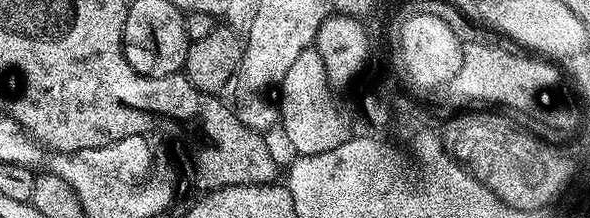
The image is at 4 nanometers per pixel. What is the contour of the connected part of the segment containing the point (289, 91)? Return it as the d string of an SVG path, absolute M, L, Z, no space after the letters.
M314 48L303 50L297 61L285 72L285 80L277 87L279 118L283 121L283 134L296 155L317 156L317 152L330 152L352 137L347 118L335 103L333 88L327 79L325 64Z

